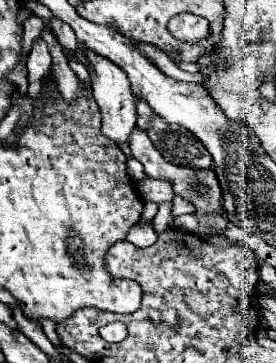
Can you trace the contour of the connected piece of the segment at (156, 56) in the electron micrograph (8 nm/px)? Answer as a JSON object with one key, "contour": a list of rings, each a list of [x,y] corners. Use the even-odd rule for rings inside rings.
{"contour":[[[138,46],[136,48],[142,50],[142,54],[146,54],[148,60],[152,60],[162,72],[166,72],[170,78],[174,80],[182,80],[182,82],[192,82],[192,84],[204,84],[206,82],[206,76],[204,74],[188,74],[184,70],[180,70],[170,58],[166,58],[162,54],[162,50],[154,50],[154,46]]]}

